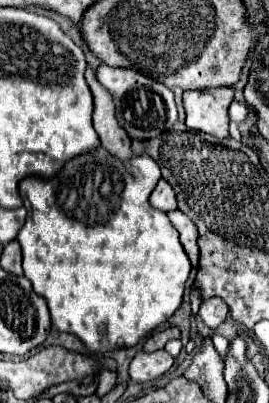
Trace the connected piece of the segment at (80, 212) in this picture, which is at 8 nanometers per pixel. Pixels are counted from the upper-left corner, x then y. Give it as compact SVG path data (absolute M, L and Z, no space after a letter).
M97 147L67 161L51 179L31 175L19 183L27 209L27 221L17 235L23 249L25 277L33 283L33 291L47 301L53 325L59 331L77 335L91 353L133 347L159 323L165 323L179 309L191 271L191 261L179 243L179 233L163 211L149 205L149 193L161 179L159 165L149 155L133 155L127 167L131 173L123 161Z

